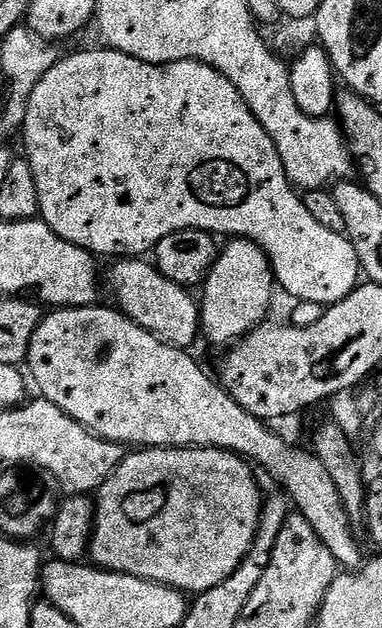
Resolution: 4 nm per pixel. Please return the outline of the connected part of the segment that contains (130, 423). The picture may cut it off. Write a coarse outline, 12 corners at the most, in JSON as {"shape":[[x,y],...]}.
{"shape":[[55,308],[25,363],[127,448],[229,450],[364,565],[325,464],[118,309]]}

